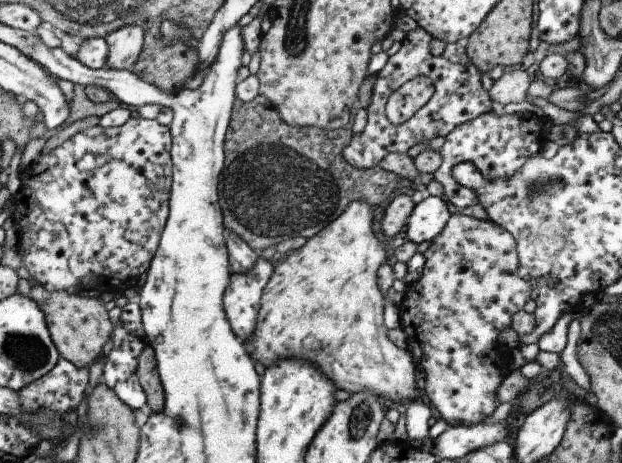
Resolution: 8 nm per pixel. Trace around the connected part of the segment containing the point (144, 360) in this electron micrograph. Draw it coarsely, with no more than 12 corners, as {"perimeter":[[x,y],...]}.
{"perimeter":[[150,344],[139,355],[137,374],[148,412],[162,411],[164,388]]}

